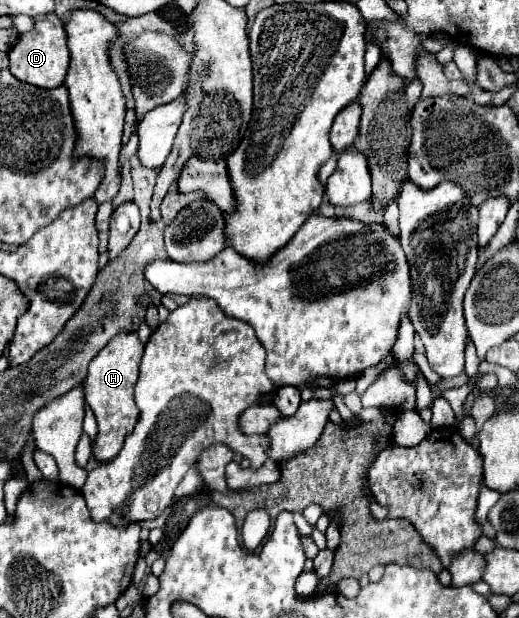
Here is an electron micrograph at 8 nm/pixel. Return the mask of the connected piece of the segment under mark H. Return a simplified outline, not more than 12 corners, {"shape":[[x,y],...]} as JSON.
{"shape":[[120,331],[90,363],[86,403],[100,461],[122,449],[138,421],[134,385],[144,353]]}

